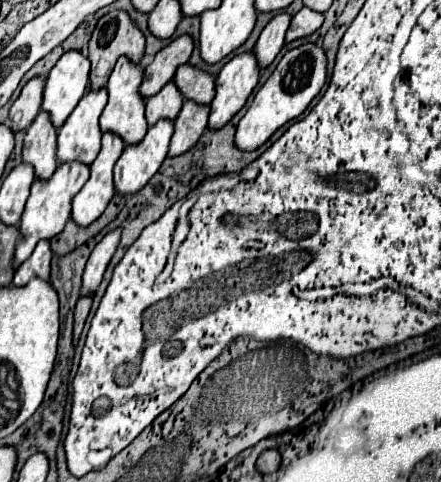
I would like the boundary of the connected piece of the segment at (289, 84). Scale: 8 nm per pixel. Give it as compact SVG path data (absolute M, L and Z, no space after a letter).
M304 43L300 47L286 51L282 61L276 65L270 79L260 87L250 109L246 111L246 115L238 123L238 129L236 129L238 149L254 151L278 127L292 121L300 113L304 113L304 109L320 93L320 89L326 81L326 65L328 65L328 59L326 59L326 49L322 47L322 43Z

